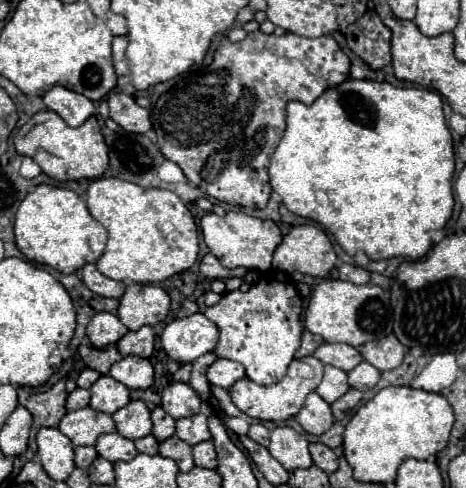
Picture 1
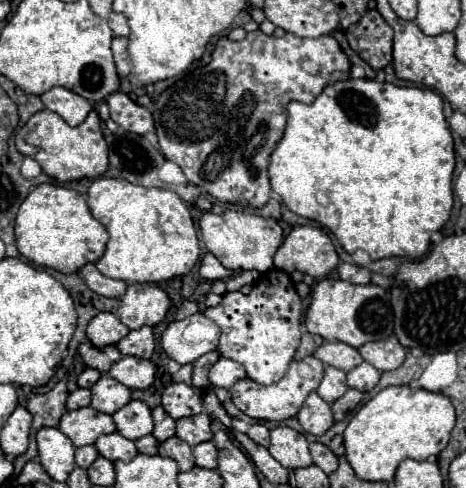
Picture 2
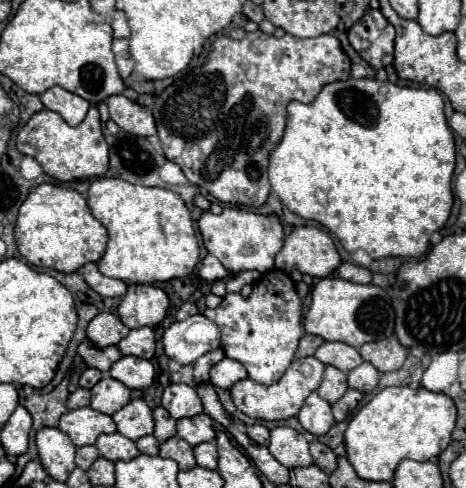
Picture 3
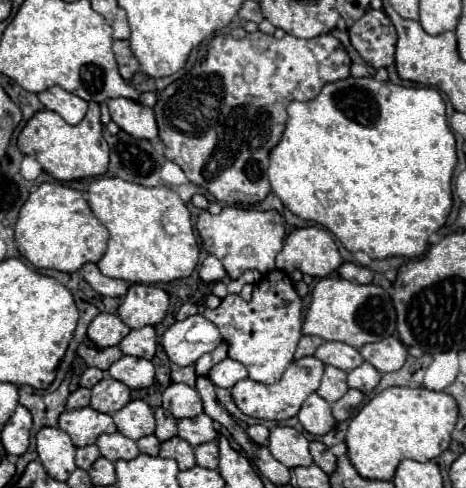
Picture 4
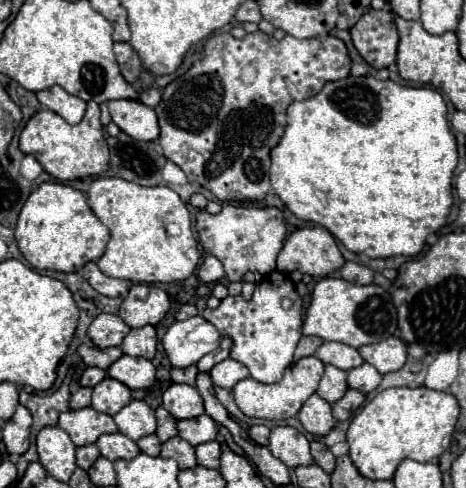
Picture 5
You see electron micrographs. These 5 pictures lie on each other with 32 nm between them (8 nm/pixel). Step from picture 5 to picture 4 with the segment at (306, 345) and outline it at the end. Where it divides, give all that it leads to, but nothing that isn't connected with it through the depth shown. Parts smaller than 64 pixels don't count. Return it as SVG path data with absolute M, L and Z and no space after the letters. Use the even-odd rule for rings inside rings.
M302 336L302 338L300 338L300 344L298 344L298 348L296 348L294 360L304 358L304 356L312 356L322 342L324 342L324 340L322 340L320 336Z

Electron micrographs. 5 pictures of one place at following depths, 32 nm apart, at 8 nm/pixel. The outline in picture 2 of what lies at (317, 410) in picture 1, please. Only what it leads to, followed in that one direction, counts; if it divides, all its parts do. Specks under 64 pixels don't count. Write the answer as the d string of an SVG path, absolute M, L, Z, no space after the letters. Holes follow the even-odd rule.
M312 392L298 412L298 422L306 432L310 432L314 436L328 432L330 426L334 424L330 404L324 402L316 392Z

